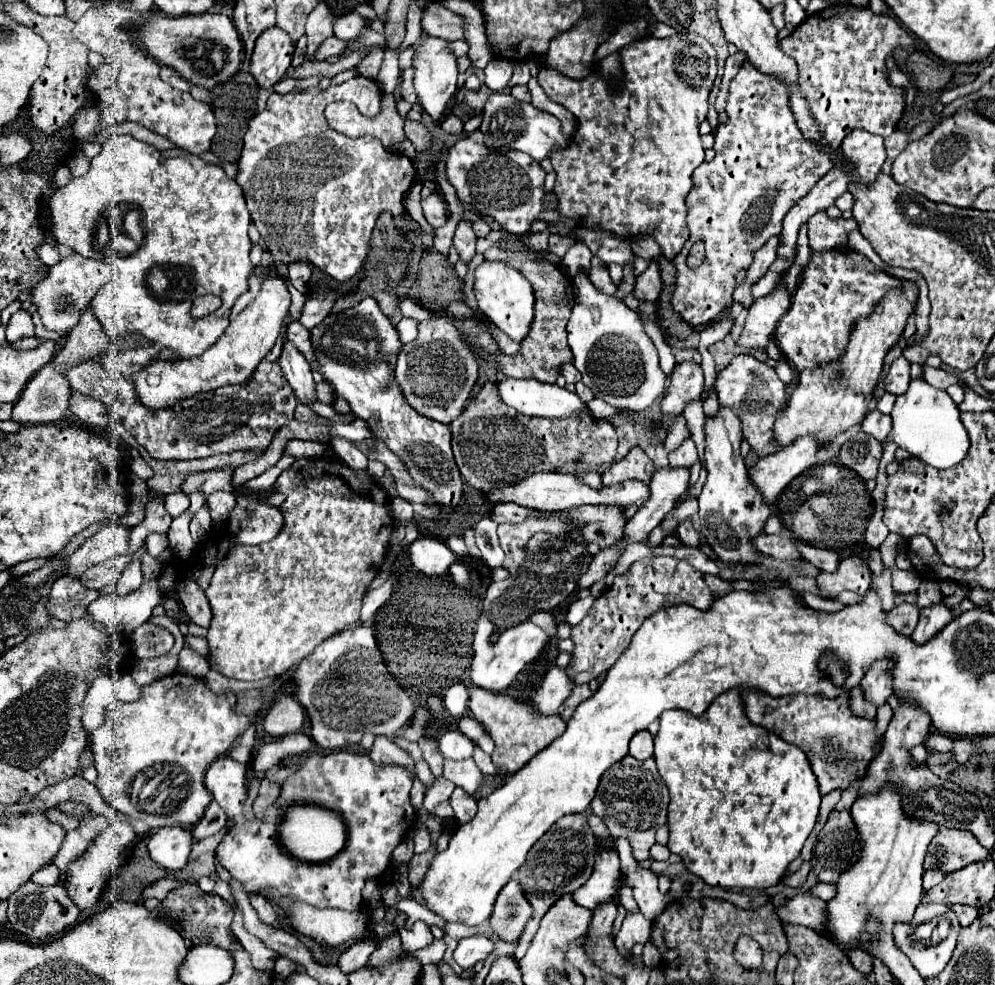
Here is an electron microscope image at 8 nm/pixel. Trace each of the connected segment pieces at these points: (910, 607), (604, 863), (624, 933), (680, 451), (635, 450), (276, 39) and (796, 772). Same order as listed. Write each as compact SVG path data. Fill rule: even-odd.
M903 602L903 604L895 606L895 608L889 612L887 622L889 622L895 630L899 630L901 634L909 636L909 634L915 630L915 626L917 626L917 618L919 618L919 608L917 608L915 604Z
M601 848L595 856L591 878L587 880L587 884L583 884L579 890L573 892L575 902L589 910L595 910L599 904L607 902L607 898L613 896L613 886L619 876L621 876L621 868L619 868L617 852Z
M629 912L623 920L623 926L619 934L615 936L615 946L621 952L621 956L629 956L633 944L647 942L651 936L651 924L641 912Z
M691 438L669 454L669 466L693 466L697 460L697 446Z
M633 446L623 460L619 460L617 464L609 466L603 472L603 484L619 484L619 482L625 482L631 478L637 478L637 480L643 480L649 484L653 470L655 470L655 466L653 466L651 458L643 452L643 448Z
M273 26L265 30L255 44L255 52L251 58L249 72L255 76L257 84L263 88L271 88L281 78L285 78L291 58L293 58L293 40L285 30Z
M737 686L731 688L727 692L723 692L721 696L717 696L711 706L705 710L703 716L693 716L687 714L685 710L667 710L659 716L661 720L661 728L655 736L655 762L657 762L657 770L661 774L661 778L665 780L671 800L669 800L669 814L667 814L667 824L669 824L669 850L679 854L683 858L683 864L687 866L689 872L697 874L699 878L703 878L707 884L711 886L725 886L725 888L769 888L775 886L787 866L799 856L807 836L811 834L811 830L815 828L815 820L819 814L819 806L821 806L821 794L819 794L819 782L815 780L815 772L811 770L811 762L807 762L807 754L803 754L803 750L799 750L799 746L787 744L783 742L783 738L779 738L777 734L773 734L767 728L755 726L749 722L749 718L745 716L745 706L743 706L743 692L749 686Z

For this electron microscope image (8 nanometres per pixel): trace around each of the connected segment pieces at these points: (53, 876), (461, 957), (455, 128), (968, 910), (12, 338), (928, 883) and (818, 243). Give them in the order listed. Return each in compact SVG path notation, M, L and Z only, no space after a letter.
M47 864L43 866L41 870L37 870L33 876L31 876L31 882L35 884L41 884L41 886L51 886L59 880L59 870L55 864Z
M474 935L459 940L455 950L455 962L463 968L471 968L475 962L484 961L491 953L493 940L484 935Z
M449 114L449 116L445 116L445 120L441 122L441 128L447 132L447 134L459 134L461 130L463 130L463 120L459 118L459 116L455 116L455 114Z
M951 906L951 910L959 916L959 920L961 920L961 924L963 924L963 926L971 924L971 922L973 922L973 918L979 914L979 910L977 910L977 908L973 908L973 906Z
M19 310L19 312L13 314L11 320L9 320L7 340L13 344L13 342L17 342L17 340L31 338L31 336L35 336L35 326L33 326L31 314L25 312L25 310Z
M935 868L935 870L927 870L927 872L923 874L923 890L929 890L929 888L937 886L945 876L947 876L947 874L943 874L939 868Z
M825 212L815 214L807 222L809 230L809 248L813 250L831 250L847 244L846 236L857 230L855 218L829 218Z

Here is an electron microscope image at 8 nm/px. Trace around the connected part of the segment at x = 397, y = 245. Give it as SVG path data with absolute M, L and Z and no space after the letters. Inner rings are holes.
M383 212L379 214L377 218L377 224L375 224L375 230L371 234L371 258L367 258L367 270L365 270L365 276L363 280L359 282L357 290L355 292L349 292L345 296L339 298L337 306L333 308L335 312L343 310L343 308L353 308L357 302L361 302L365 296L373 296L383 314L387 318L391 318L391 322L399 322L403 316L401 316L401 298L395 294L397 286L403 282L403 278L407 278L407 272L409 272L409 262L413 258L413 252L415 252L415 244L413 244L413 234L405 234L403 230L397 230L395 226L395 216L391 212Z

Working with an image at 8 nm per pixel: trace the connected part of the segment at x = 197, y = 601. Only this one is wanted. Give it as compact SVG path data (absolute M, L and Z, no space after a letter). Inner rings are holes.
M181 582L177 586L179 602L183 602L183 610L187 612L189 620L207 628L211 622L211 608L209 600L203 594L203 588L197 582Z

